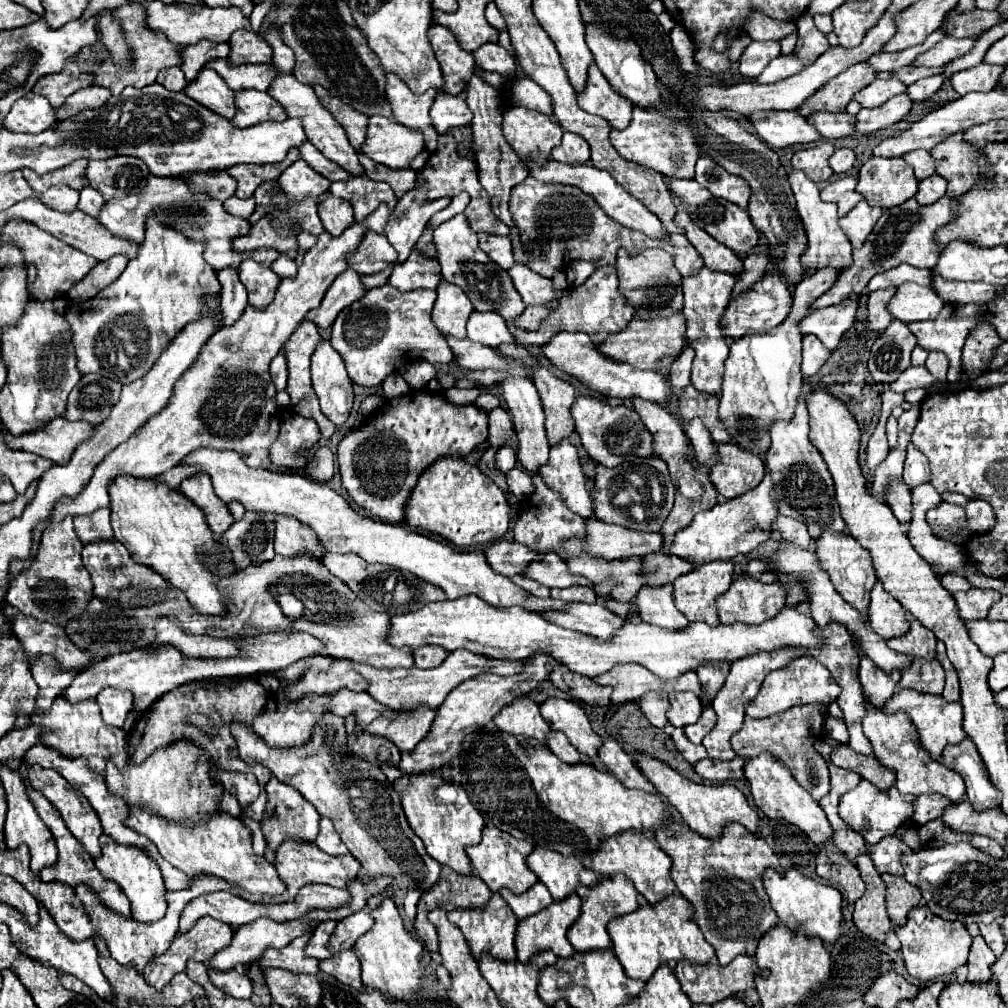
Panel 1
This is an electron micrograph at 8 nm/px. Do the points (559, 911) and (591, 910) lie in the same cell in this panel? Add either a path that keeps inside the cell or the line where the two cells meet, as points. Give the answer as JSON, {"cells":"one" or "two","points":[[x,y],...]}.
{"cells":"two","points":[[575,895],[580,897],[582,913],[567,933],[568,940],[574,947],[575,952]]}

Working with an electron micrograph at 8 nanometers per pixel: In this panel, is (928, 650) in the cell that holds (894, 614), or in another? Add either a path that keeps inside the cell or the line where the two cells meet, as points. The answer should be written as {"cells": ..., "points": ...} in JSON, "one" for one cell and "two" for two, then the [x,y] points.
{"cells":"two","points":[[887,641],[890,638],[901,636],[902,634],[905,634],[908,631],[909,624],[905,617],[905,610]]}

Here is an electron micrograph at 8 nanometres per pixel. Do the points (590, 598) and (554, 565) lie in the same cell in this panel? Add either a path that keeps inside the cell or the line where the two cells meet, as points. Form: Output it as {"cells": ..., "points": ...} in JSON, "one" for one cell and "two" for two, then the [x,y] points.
{"cells":"two","points":[[551,589],[569,588],[574,584],[581,584],[584,586],[594,587]]}

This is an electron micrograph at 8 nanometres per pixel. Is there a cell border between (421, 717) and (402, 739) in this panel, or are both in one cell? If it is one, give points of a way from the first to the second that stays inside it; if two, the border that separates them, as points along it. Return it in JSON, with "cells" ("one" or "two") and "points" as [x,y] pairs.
{"cells":"one","points":[[408,726]]}

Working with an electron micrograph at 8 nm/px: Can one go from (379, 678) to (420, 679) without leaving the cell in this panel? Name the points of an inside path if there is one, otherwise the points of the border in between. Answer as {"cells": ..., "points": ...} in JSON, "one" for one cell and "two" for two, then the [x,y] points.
{"cells":"one","points":[[402,683]]}

